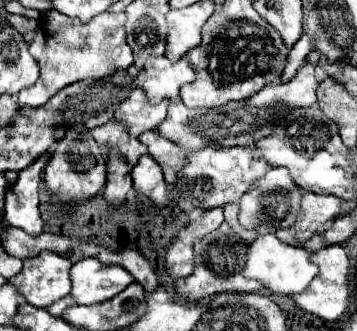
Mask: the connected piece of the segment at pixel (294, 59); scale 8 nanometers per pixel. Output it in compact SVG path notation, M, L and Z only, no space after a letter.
M303 35L301 41L297 41L297 45L295 45L295 47L289 51L289 55L287 55L287 65L285 65L283 73L281 73L281 81L289 81L289 79L295 77L297 69L305 65L305 57L307 57L309 51L311 51L309 37Z

